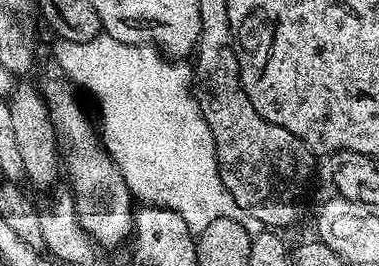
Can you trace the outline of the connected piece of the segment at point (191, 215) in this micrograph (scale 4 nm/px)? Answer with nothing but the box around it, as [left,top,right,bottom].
[53,33,242,237]

